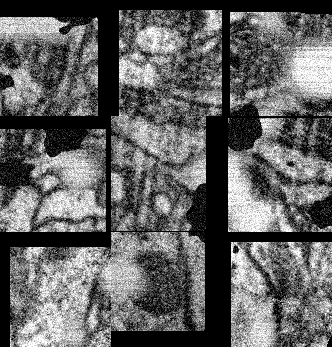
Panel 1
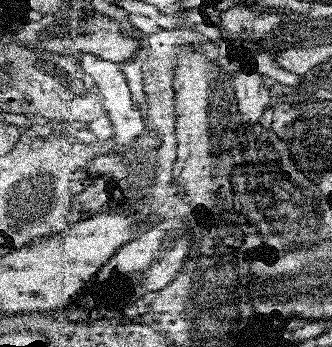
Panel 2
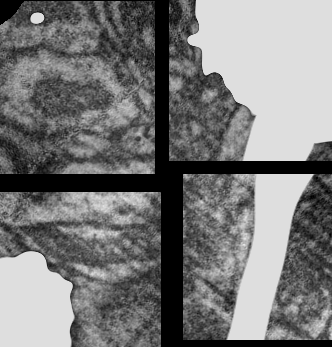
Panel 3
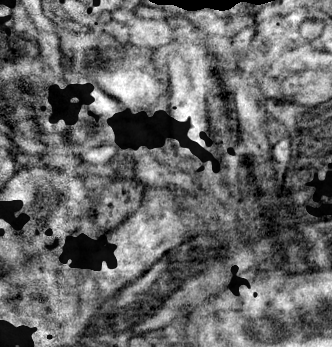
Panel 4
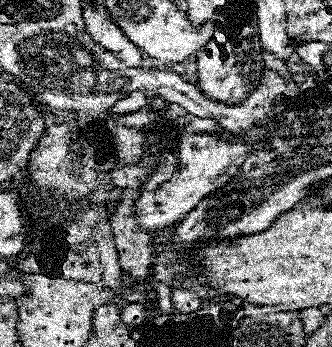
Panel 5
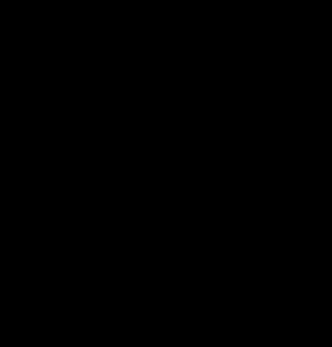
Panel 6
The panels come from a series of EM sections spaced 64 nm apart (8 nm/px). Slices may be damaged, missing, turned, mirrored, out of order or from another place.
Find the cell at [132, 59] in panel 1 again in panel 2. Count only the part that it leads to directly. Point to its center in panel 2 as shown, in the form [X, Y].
[254, 99]

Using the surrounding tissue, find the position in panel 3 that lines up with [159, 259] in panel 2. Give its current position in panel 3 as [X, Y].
[107, 252]

